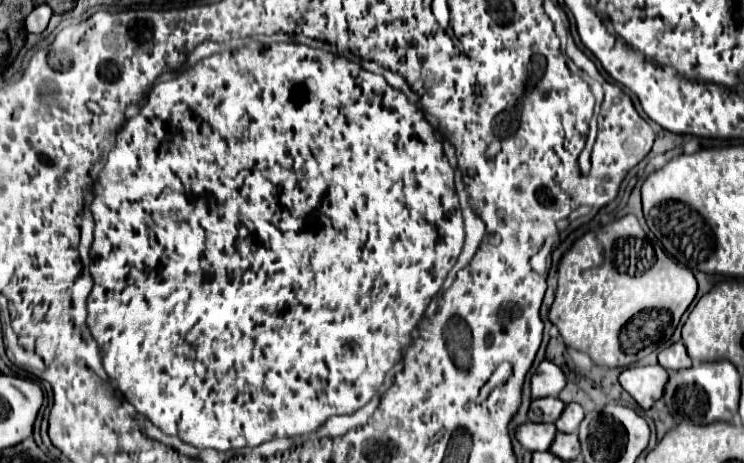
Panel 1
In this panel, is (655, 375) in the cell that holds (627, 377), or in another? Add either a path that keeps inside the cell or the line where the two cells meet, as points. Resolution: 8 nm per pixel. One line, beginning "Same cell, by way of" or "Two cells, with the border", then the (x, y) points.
Same cell, by way of (641, 373)

